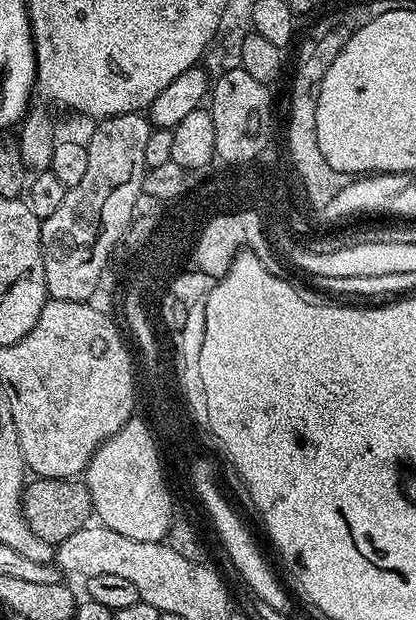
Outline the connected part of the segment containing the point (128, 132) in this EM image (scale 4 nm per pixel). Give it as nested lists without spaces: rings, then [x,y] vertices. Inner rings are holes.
[[[142,112],[122,113],[116,117],[105,117],[98,122],[99,125],[91,133],[91,138],[86,138],[85,144],[89,151],[89,164],[85,170],[85,175],[81,179],[81,183],[77,183],[77,187],[73,187],[67,191],[65,199],[61,199],[61,207],[57,207],[57,211],[53,211],[53,215],[42,218],[39,226],[39,241],[43,245],[43,266],[45,267],[45,283],[47,284],[48,294],[57,301],[85,301],[90,302],[91,296],[95,293],[95,288],[99,285],[99,280],[104,280],[105,270],[108,268],[108,262],[112,260],[113,250],[124,240],[127,227],[133,220],[133,214],[136,212],[135,204],[141,201],[143,192],[143,174],[145,166],[143,164],[143,148],[146,140],[149,139],[153,128],[150,120]]]

